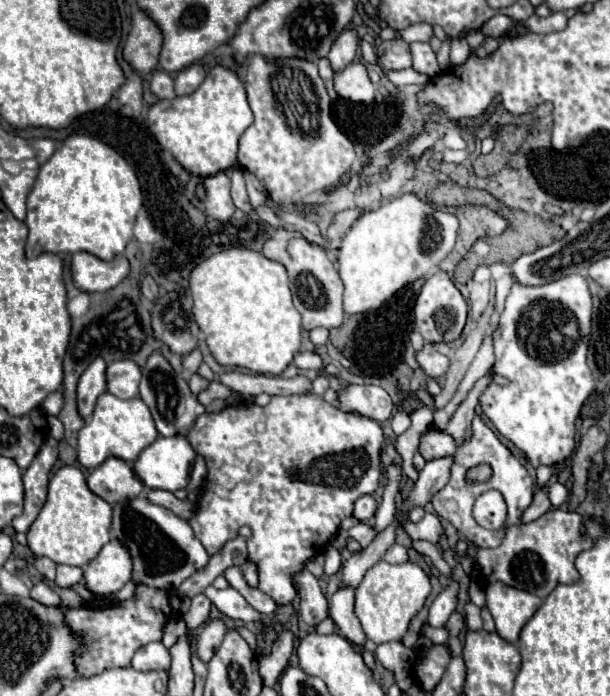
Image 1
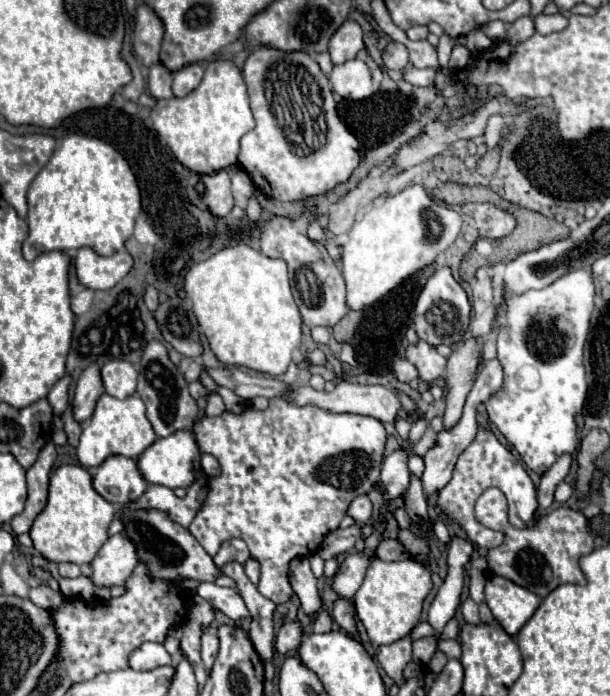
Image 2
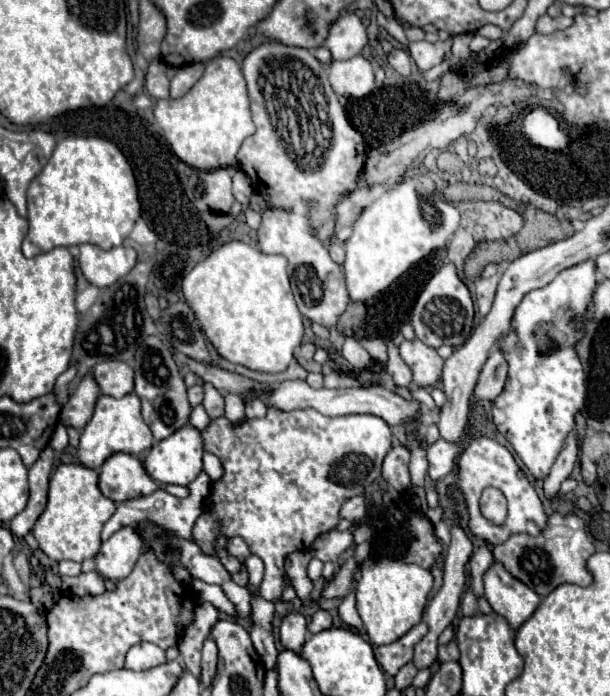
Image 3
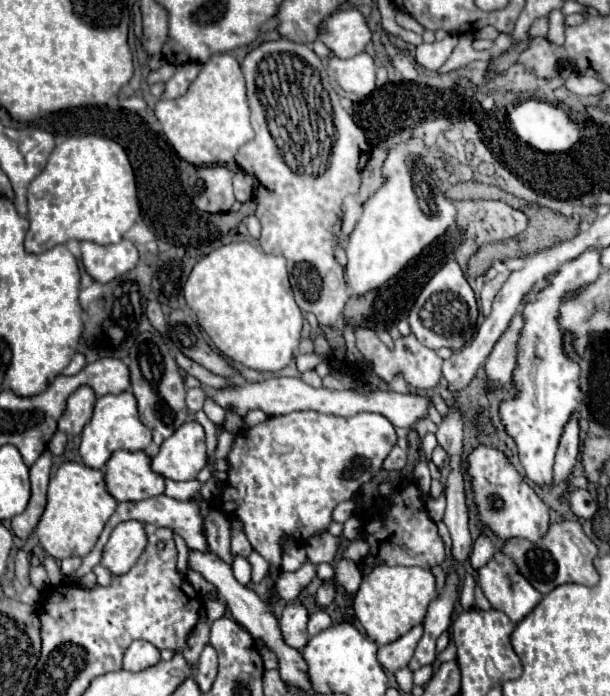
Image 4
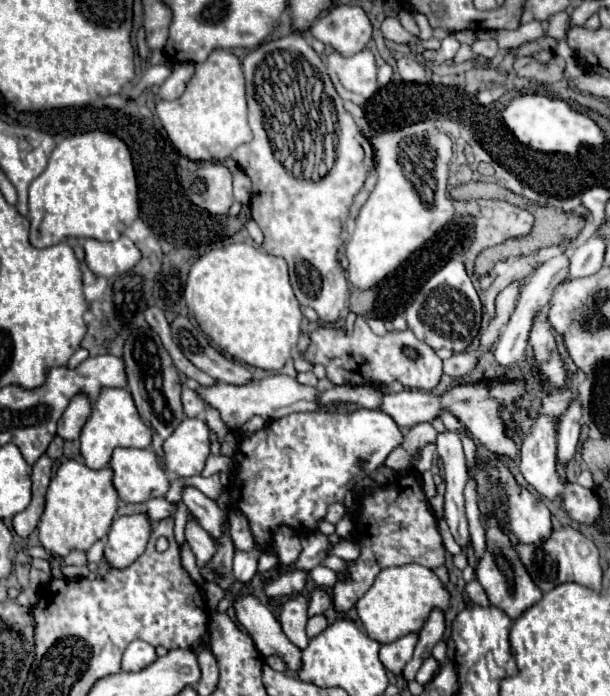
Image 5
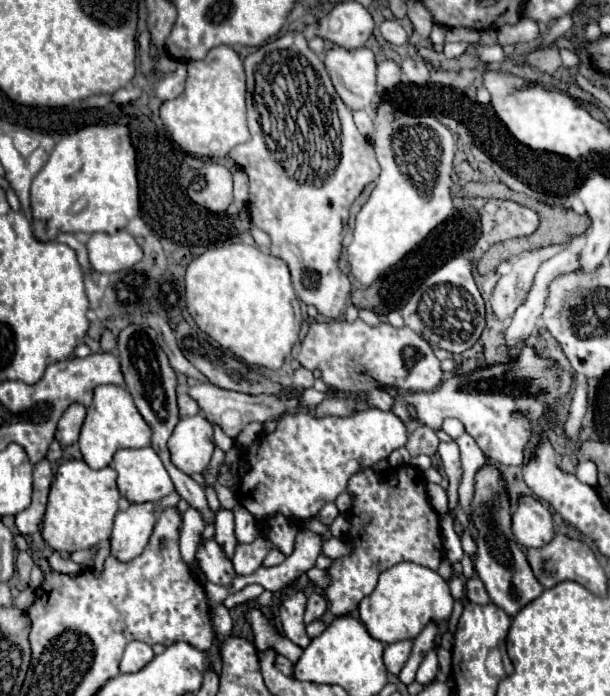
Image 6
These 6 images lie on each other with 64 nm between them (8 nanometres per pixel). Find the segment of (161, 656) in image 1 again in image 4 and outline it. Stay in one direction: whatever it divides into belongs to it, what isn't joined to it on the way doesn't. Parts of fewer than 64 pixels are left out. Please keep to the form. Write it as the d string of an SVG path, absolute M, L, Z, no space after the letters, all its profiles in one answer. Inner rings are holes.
M136 640L130 644L130 648L124 654L124 670L144 670L150 668L154 664L158 664L160 658L160 650L156 646L152 646L146 640Z

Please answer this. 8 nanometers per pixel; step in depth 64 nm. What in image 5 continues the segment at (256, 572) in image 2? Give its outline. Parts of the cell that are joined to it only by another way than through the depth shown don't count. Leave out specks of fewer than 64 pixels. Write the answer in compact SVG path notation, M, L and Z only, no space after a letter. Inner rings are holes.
M266 552L260 554L260 558L258 558L258 574L264 574L264 572L276 568L276 566L278 566L278 558L276 556L266 554Z

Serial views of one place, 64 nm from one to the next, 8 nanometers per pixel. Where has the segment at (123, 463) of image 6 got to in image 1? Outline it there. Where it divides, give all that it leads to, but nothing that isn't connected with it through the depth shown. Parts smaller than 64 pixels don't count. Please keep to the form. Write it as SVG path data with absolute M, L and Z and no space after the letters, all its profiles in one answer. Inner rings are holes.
M108 458L96 470L86 476L88 488L106 500L108 504L116 504L120 500L130 500L142 492L142 482L134 476L132 466L120 458Z

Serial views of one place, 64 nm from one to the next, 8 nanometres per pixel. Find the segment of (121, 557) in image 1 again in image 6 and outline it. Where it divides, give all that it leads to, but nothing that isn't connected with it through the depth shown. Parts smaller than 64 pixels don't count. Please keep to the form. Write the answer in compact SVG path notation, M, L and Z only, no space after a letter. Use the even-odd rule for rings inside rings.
M152 502L130 504L120 510L114 518L114 528L110 534L110 554L118 562L130 562L148 544L156 516L152 512Z

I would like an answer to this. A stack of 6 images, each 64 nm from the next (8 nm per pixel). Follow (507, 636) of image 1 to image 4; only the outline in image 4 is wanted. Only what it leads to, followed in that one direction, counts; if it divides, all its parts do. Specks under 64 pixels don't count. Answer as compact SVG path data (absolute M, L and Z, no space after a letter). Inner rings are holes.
M496 552L494 558L480 568L478 584L494 610L504 612L514 624L526 618L534 606L542 600L542 594L516 572L516 566L508 556Z

